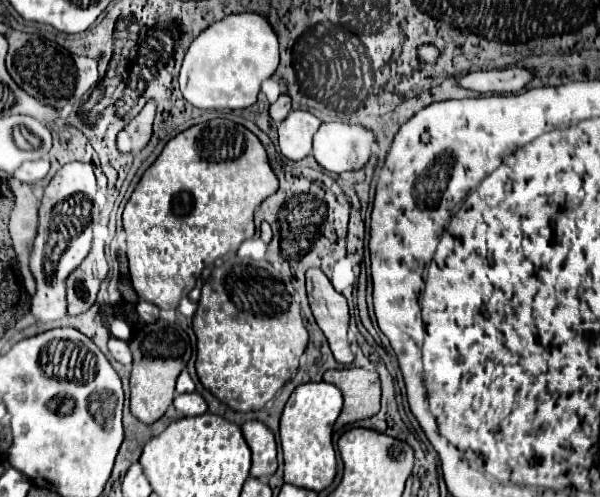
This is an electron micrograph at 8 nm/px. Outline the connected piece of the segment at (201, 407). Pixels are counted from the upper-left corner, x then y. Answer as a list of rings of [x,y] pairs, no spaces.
[[[191,392],[191,394],[177,394],[173,400],[173,406],[183,412],[185,416],[201,416],[207,412],[207,402],[203,400],[201,394]]]

